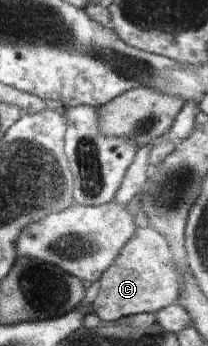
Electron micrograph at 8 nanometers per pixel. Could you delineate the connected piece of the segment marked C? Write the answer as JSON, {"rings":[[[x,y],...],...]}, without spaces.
{"rings":[[[138,227],[119,255],[99,279],[99,292],[91,311],[103,321],[117,321],[126,315],[154,313],[177,304],[182,273],[178,270],[166,237],[152,227]]]}

